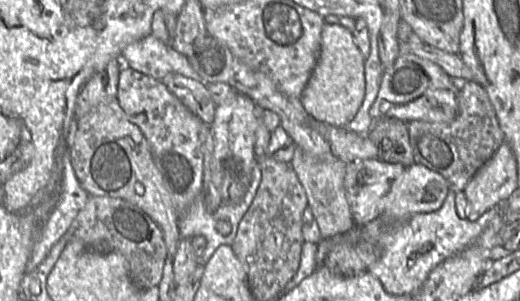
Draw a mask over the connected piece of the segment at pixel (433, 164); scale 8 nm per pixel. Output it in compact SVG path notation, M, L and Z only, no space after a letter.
M465 80L457 93L458 111L450 123L412 120L408 122L410 144L414 155L414 164L421 164L441 174L448 182L449 190L464 190L469 180L486 163L504 142L504 133L499 125L496 111L486 90L477 82Z

